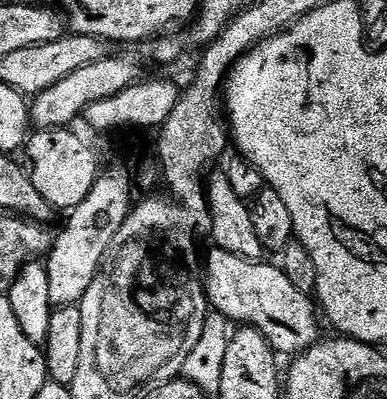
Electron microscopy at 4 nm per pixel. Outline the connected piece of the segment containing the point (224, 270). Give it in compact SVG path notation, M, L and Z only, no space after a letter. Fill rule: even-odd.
M215 247L209 251L204 256L204 283L206 298L213 311L225 316L227 321L234 323L235 320L235 325L255 328L275 353L287 352L290 358L318 343L320 316L315 301L307 293L296 290L296 286L288 282L288 274L284 274L277 263L245 260Z

